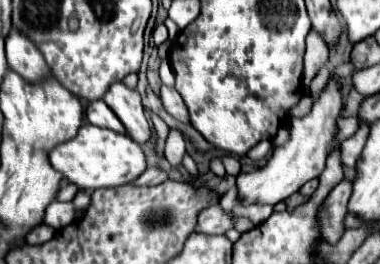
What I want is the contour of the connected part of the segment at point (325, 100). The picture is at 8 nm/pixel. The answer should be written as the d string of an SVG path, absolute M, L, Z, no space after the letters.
M331 79L321 93L321 97L315 101L313 109L305 117L293 117L291 119L291 139L285 143L285 147L277 147L269 159L269 163L261 169L239 173L237 177L237 191L239 191L239 205L275 205L289 195L297 193L301 185L321 175L325 167L327 155L333 151L333 137L335 137L335 125L341 115L341 93L337 89L337 81Z

